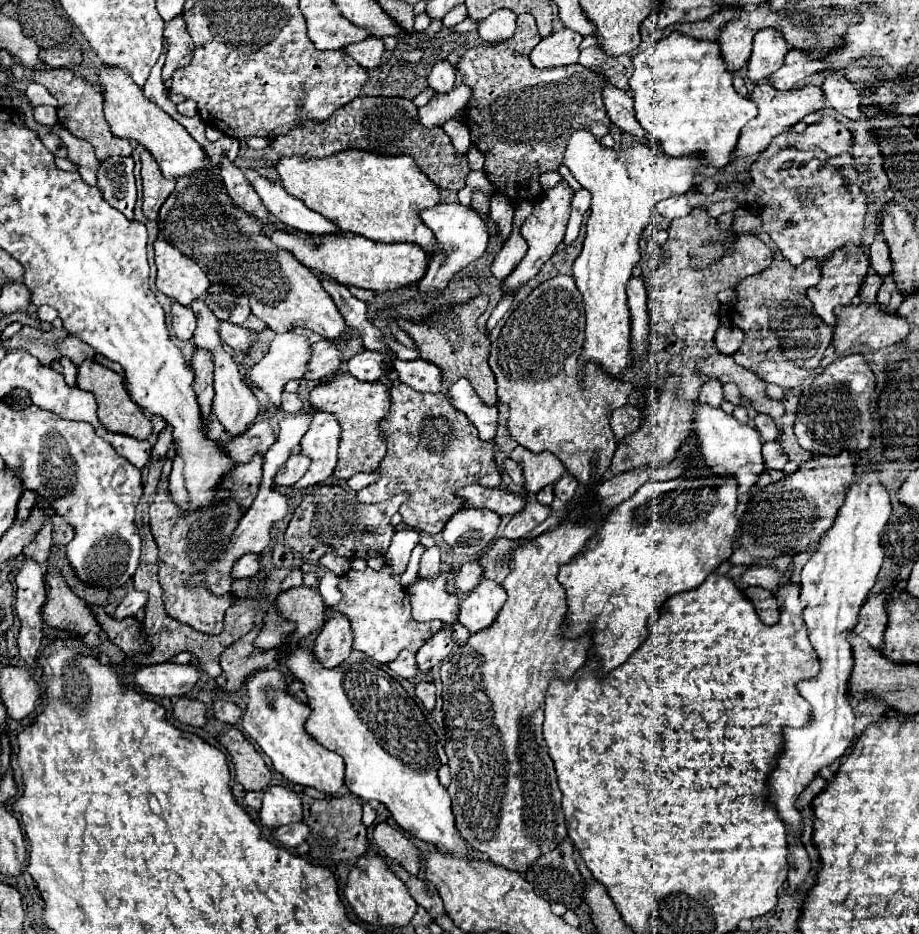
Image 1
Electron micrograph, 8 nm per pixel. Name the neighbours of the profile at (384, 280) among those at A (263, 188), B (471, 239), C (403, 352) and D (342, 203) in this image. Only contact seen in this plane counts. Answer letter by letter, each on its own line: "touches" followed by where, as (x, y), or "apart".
A: touches (318, 235)
B: touches (425, 269)
C: apart
D: touches (385, 241)

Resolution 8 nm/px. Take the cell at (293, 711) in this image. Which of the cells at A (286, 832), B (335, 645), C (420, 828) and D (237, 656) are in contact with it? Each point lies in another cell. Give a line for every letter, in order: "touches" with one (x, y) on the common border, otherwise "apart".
A: apart
B: apart
C: touches (323, 745)
D: touches (258, 670)

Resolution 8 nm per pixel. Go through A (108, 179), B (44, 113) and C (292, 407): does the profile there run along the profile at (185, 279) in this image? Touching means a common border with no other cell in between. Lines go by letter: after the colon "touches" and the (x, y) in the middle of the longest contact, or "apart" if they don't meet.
A: apart
B: apart
C: apart

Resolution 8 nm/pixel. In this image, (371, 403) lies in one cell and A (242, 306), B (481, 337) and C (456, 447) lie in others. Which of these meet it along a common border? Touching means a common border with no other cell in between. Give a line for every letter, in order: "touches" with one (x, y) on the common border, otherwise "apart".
A: apart
B: apart
C: touches (382, 430)

